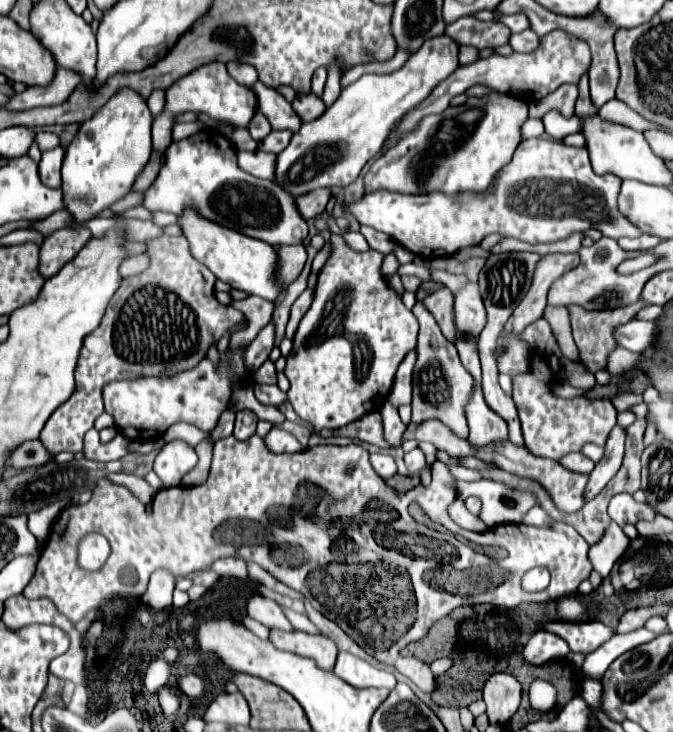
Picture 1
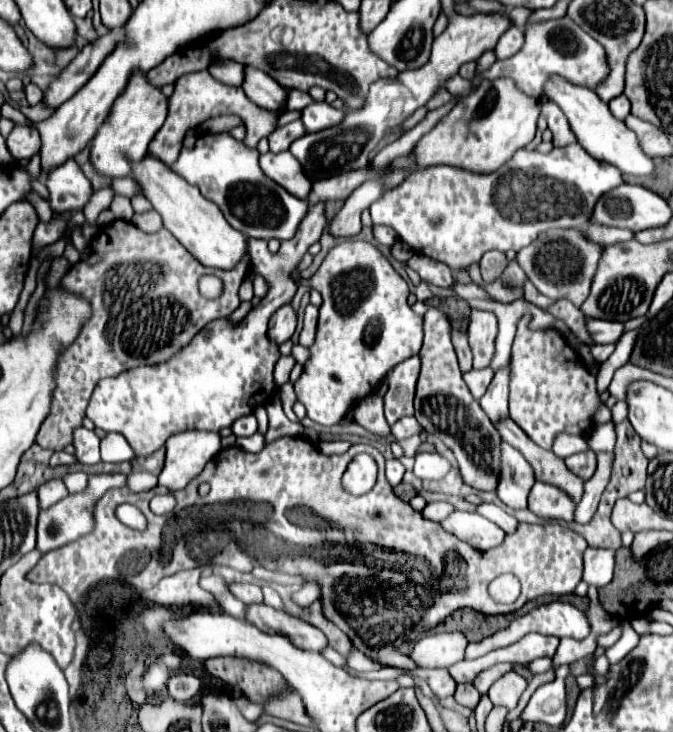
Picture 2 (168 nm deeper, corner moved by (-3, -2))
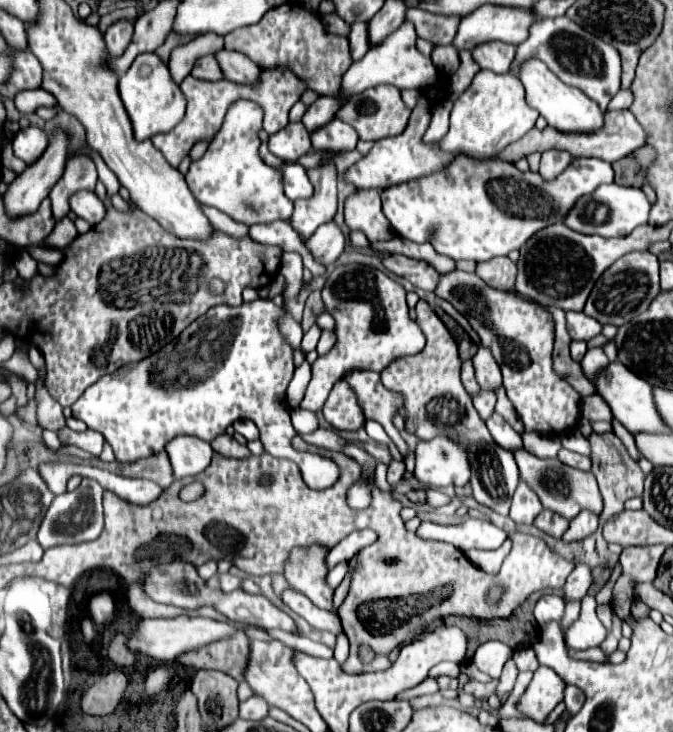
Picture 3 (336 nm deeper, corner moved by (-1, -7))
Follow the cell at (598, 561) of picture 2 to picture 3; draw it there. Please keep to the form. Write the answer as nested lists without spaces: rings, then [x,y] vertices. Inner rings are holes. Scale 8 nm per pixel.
[[[577,564],[575,570],[569,574],[565,586],[563,586],[563,598],[565,602],[573,602],[573,600],[583,600],[583,596],[587,594],[589,586],[591,586],[591,568],[585,564]]]

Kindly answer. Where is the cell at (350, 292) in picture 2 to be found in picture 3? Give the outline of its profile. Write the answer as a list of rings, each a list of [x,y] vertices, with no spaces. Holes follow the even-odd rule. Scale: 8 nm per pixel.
[[[347,264],[327,274],[323,286],[323,302],[327,312],[335,318],[335,348],[315,360],[313,378],[301,408],[319,412],[337,380],[351,370],[375,370],[381,372],[391,360],[407,354],[417,354],[425,346],[425,336],[419,326],[409,318],[405,290],[401,284],[391,280],[385,272]]]

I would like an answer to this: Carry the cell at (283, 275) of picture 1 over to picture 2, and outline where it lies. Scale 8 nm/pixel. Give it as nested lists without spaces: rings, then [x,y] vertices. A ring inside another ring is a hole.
[[[321,203],[309,207],[295,237],[291,241],[283,241],[277,253],[267,249],[267,241],[249,239],[251,269],[269,285],[269,291],[259,305],[251,309],[239,325],[231,325],[223,319],[209,323],[199,337],[195,337],[167,363],[129,369],[119,377],[101,379],[87,407],[87,417],[95,423],[95,427],[107,433],[121,433],[135,449],[135,455],[147,457],[161,449],[175,433],[187,429],[217,433],[241,415],[253,413],[257,405],[267,403],[275,391],[273,367],[279,359],[277,345],[267,339],[267,323],[275,309],[293,299],[297,291],[293,273],[297,273],[307,249],[319,241],[325,221]]]

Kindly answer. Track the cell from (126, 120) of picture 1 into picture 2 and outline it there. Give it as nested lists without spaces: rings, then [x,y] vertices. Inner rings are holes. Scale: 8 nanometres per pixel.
[[[135,71],[127,85],[127,91],[115,101],[107,121],[97,129],[95,139],[91,141],[91,165],[93,169],[113,181],[131,175],[131,163],[141,161],[147,155],[147,147],[155,133],[161,129],[167,117],[167,97],[161,95],[157,87],[151,87],[143,73]]]

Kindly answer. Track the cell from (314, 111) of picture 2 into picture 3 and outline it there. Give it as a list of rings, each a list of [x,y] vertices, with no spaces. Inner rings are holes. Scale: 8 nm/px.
[[[333,118],[329,124],[325,124],[323,128],[311,134],[311,142],[315,150],[337,150],[337,154],[355,150],[357,140],[359,138],[353,126],[341,122],[339,118]]]

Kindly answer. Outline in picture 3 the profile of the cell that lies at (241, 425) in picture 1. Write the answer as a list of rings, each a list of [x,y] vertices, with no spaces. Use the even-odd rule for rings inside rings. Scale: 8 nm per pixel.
[[[237,420],[233,424],[233,428],[235,428],[235,432],[243,434],[247,440],[257,440],[259,438],[259,430],[251,420]]]

